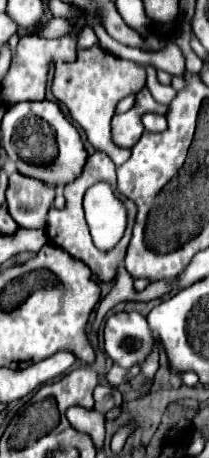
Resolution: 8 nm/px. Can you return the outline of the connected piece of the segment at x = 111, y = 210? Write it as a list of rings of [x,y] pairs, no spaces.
[[[105,182],[91,186],[85,194],[83,206],[95,246],[99,250],[115,246],[125,232],[127,214],[123,204],[115,198],[111,186]]]

